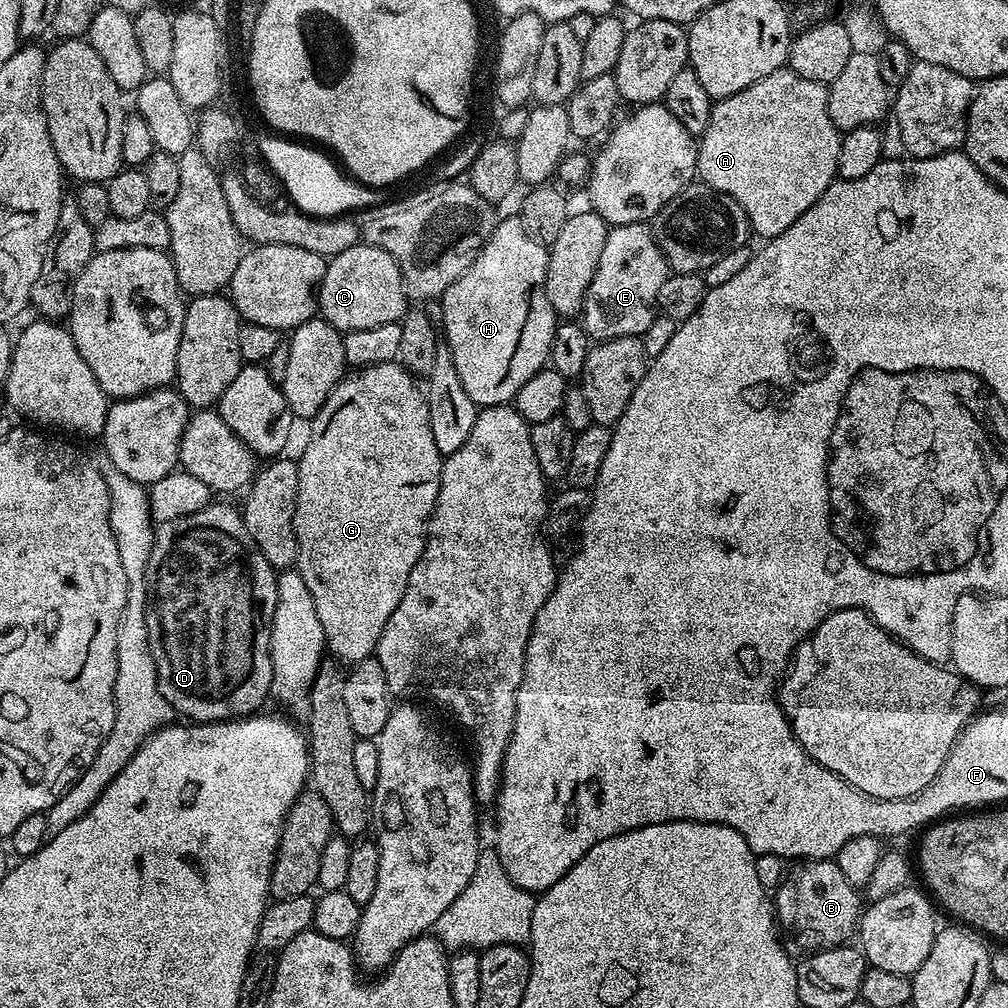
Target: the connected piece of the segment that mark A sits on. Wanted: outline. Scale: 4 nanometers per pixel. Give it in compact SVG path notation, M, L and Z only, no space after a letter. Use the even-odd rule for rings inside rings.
M785 66L774 70L774 74L766 74L766 78L758 78L754 86L746 86L746 90L738 90L738 94L730 94L726 99L713 103L710 122L704 133L698 137L696 171L703 183L710 185L714 190L725 192L748 211L748 227L755 235L757 232L758 235L764 236L763 238L771 238L794 226L794 222L798 222L798 218L802 218L802 214L806 214L806 210L810 210L810 206L814 206L814 202L818 202L818 198L822 198L822 194L830 187L832 181L837 179L836 167L841 135L840 129L834 126L828 113L828 88L818 82L810 82L810 78L794 74L791 68Z

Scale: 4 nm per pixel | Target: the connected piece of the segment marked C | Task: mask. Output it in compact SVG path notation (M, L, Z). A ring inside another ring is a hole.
M361 242L325 263L318 289L318 312L341 334L399 322L409 308L404 279L386 250Z

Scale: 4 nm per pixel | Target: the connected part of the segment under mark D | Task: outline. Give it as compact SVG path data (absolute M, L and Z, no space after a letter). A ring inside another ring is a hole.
M213 502L207 504L198 514L186 514L186 518L174 518L174 522L166 522L155 529L152 538L152 549L144 575L144 617L146 618L146 634L148 650L152 653L152 662L156 666L156 680L160 683L160 693L166 702L172 705L181 717L192 722L215 724L218 720L234 720L251 716L264 704L264 699L272 692L272 615L278 602L276 582L278 572L263 557L262 550L255 544L254 538L247 532L241 513L228 504Z

